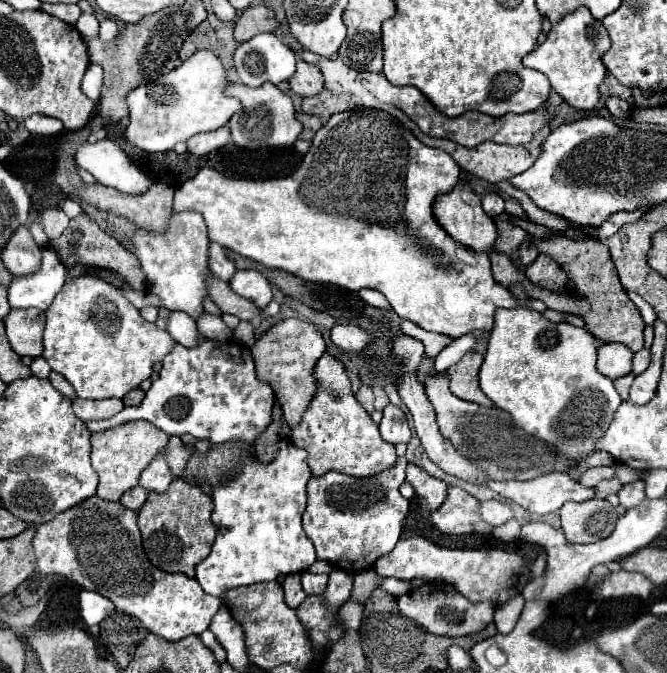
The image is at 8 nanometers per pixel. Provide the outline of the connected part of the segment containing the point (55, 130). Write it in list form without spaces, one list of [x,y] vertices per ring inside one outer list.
[[[30,115],[24,119],[24,125],[32,135],[57,135],[64,129],[60,120],[46,115]]]

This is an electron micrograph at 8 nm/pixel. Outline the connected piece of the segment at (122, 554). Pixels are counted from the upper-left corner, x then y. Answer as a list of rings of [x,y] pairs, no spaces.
[[[96,495],[80,501],[72,509],[56,515],[52,521],[36,527],[36,537],[32,541],[36,561],[38,561],[36,569],[42,573],[64,575],[76,581],[82,589],[98,591],[100,595],[106,595],[116,605],[118,611],[138,617],[150,633],[156,633],[168,641],[178,641],[188,635],[200,635],[204,629],[208,629],[210,619],[220,609],[220,599],[204,593],[196,579],[190,579],[182,573],[170,575],[160,569],[154,569],[142,549],[140,531],[136,527],[136,515],[138,515],[136,511],[122,507],[122,503],[104,501],[98,499]]]

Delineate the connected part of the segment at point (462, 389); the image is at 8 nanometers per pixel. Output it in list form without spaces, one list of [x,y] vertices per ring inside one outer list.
[[[468,353],[456,365],[452,365],[446,371],[450,377],[450,391],[464,401],[472,401],[482,407],[492,407],[490,399],[482,393],[478,385],[480,365],[482,365],[482,355],[478,353]]]

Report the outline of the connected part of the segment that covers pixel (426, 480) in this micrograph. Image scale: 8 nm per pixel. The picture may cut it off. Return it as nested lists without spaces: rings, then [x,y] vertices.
[[[408,465],[408,469],[406,469],[406,481],[414,487],[424,515],[428,515],[428,511],[440,507],[440,503],[446,497],[448,485],[444,481],[428,475],[422,467]]]

